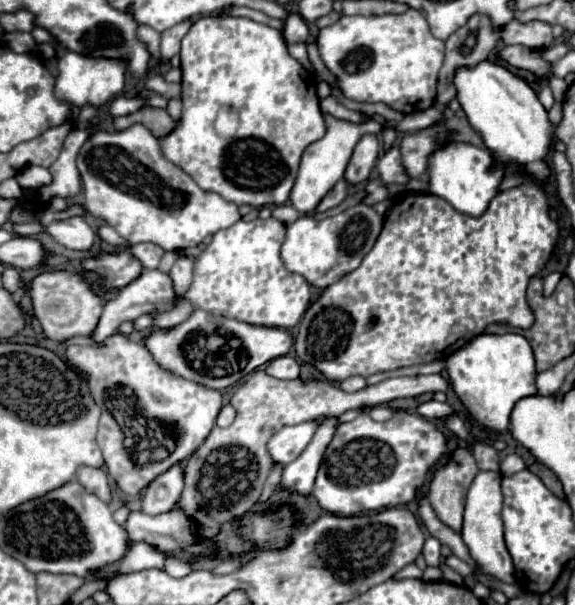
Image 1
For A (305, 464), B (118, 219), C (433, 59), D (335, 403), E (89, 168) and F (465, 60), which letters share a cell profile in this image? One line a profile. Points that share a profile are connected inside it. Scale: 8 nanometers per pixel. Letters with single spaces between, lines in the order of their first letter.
A
B E
C
D
F

